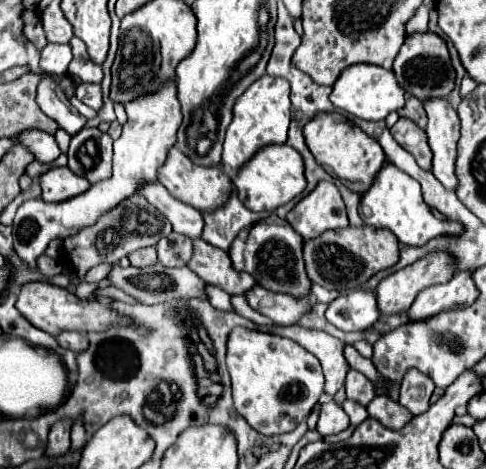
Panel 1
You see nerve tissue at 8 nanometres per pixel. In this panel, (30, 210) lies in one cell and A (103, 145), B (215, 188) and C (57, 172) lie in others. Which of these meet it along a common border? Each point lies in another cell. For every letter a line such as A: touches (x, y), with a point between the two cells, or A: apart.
A: touches (112, 165)
B: touches (164, 163)
C: touches (64, 199)

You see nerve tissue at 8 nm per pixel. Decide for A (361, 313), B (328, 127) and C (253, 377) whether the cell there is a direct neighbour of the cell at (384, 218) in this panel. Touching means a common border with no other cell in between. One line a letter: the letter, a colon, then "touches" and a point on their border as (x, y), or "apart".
A: apart
B: touches (374, 178)
C: apart

